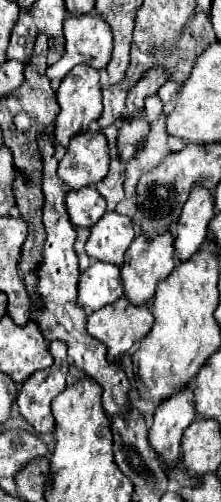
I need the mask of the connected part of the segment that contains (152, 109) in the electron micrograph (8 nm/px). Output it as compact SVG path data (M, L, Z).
M154 94L152 98L148 98L148 102L144 106L144 114L146 114L146 120L148 120L150 126L154 122L158 122L158 118L162 116L162 100L160 100L158 94Z

